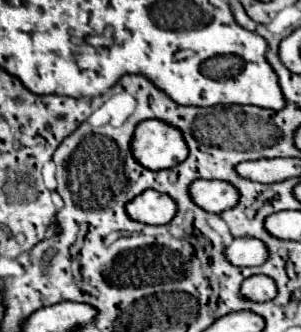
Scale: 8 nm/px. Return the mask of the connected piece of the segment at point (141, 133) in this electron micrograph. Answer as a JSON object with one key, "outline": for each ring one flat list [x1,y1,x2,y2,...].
{"outline":[[143,120,131,138,135,162,147,170,165,170,187,158,187,144,173,126,159,120]]}

